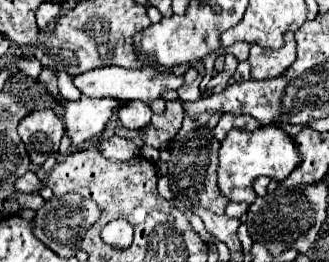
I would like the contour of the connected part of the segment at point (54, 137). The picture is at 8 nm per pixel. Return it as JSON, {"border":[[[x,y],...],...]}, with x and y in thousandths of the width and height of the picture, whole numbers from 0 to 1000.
{"border":[[[122,416],[61,462],[55,515],[67,523],[97,622],[128,630],[152,592],[176,584],[195,469],[158,416]]]}

